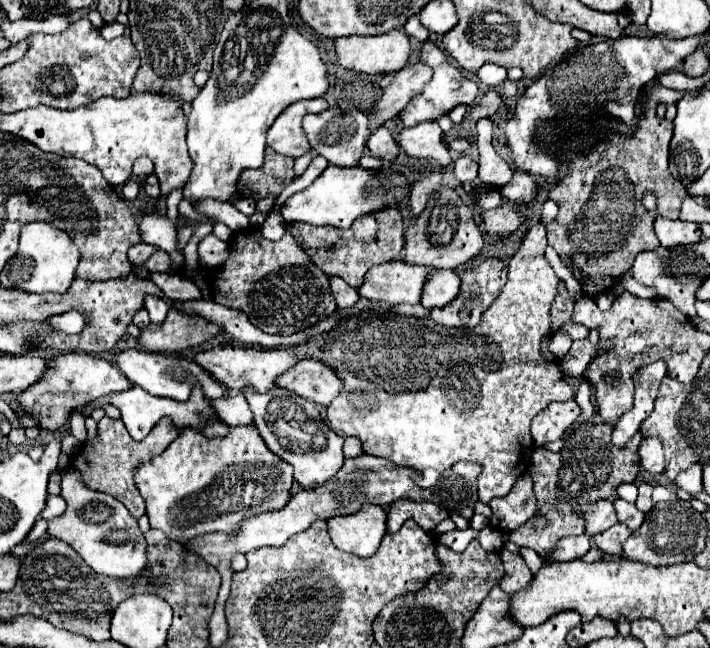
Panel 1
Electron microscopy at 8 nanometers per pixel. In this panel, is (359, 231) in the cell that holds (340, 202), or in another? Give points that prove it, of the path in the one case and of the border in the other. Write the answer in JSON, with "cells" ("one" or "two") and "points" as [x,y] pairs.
{"cells":"two","points":[[307,224],[348,229],[358,218],[368,214],[375,214],[377,211],[387,208]]}

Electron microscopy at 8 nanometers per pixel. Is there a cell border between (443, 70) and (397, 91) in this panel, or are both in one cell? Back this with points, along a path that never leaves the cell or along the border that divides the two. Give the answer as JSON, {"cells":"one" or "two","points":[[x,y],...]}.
{"cells":"two","points":[[398,117],[399,113],[408,105],[408,102],[414,96],[421,94],[424,86],[432,79],[432,67],[420,61]]}

